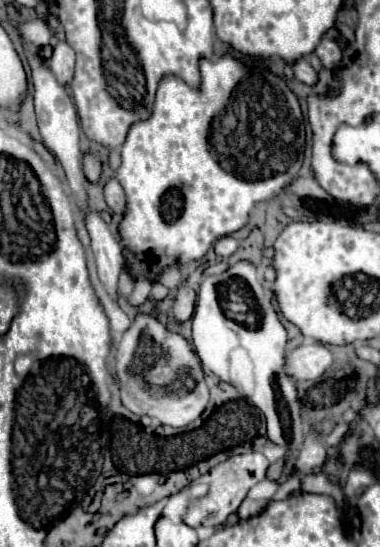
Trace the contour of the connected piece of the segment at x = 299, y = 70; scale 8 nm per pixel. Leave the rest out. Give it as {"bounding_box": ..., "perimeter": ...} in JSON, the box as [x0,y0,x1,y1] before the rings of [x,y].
{"bounding_box":[294,60,318,86],"perimeter":[[[298,60],[296,64],[294,64],[294,76],[300,80],[300,82],[304,82],[304,84],[308,84],[308,86],[316,86],[318,84],[318,72],[308,64],[308,60]]]}

